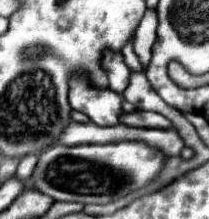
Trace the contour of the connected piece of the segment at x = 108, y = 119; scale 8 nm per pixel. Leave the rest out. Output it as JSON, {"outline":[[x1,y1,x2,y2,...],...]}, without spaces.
{"outline":[[71,79,69,103,97,125,117,125,123,115,123,95,111,89,95,89,87,79]]}

